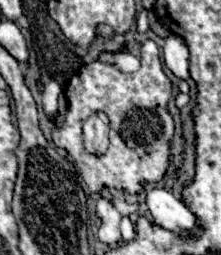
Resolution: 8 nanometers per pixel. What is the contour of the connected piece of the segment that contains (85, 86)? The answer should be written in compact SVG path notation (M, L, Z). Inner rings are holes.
M154 42L144 44L140 70L120 74L108 64L90 62L72 76L64 94L68 100L66 120L62 128L52 130L52 140L74 158L90 192L100 194L102 188L114 188L128 194L142 194L146 184L156 184L166 176L176 126L168 112L172 82L162 70ZM98 110L104 110L110 118L110 148L104 156L88 156L82 148L82 122Z

